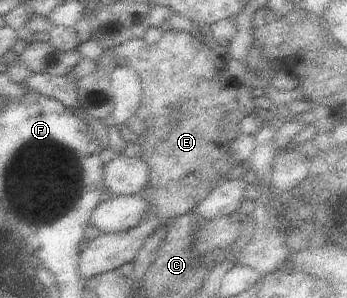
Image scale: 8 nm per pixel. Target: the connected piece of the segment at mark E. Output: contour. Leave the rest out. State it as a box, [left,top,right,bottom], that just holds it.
[77,28,246,282]

